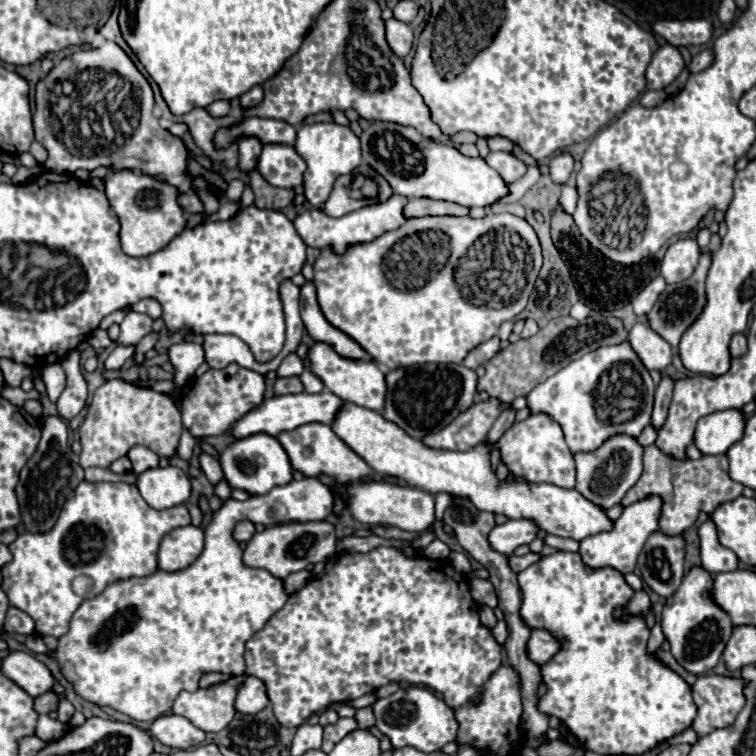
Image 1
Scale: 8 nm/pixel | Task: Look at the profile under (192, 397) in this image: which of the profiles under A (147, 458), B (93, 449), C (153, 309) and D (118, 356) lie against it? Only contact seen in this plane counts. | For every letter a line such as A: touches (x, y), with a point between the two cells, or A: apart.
A: apart
B: touches (181, 420)
C: apart
D: apart

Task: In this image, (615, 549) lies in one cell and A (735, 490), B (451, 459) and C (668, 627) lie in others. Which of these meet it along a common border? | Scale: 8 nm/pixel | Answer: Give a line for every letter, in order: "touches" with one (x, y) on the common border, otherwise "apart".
A: touches (644, 499)
B: touches (597, 533)
C: apart

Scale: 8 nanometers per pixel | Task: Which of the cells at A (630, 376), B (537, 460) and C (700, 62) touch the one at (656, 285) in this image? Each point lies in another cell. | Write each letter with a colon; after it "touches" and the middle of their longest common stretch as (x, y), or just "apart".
A: apart
B: apart
C: apart

